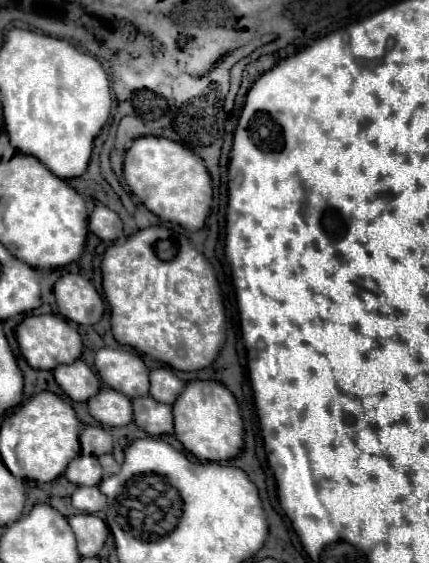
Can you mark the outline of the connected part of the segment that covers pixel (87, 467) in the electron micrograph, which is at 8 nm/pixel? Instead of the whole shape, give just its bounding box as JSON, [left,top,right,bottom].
[65,457,103,485]

